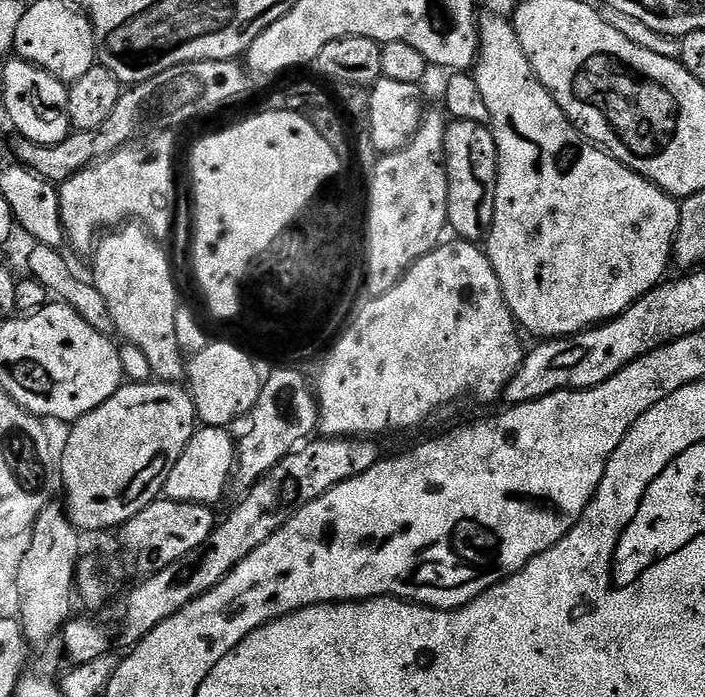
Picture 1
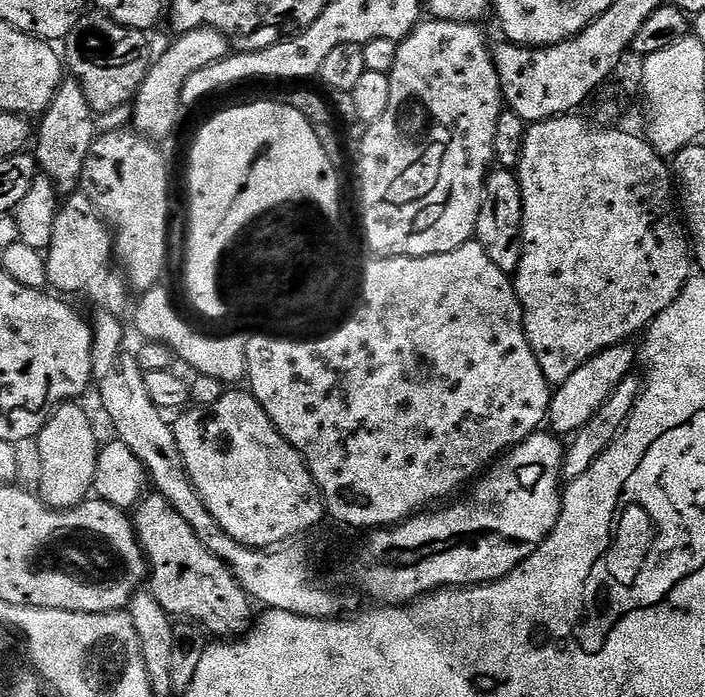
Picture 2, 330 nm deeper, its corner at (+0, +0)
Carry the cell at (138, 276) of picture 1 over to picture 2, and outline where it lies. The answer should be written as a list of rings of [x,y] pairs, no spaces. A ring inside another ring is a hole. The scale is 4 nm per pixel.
[[[135,130],[101,131],[86,154],[79,191],[96,207],[114,233],[114,256],[127,282],[137,293],[148,292],[161,283],[164,259],[168,256],[168,164],[157,145]]]

